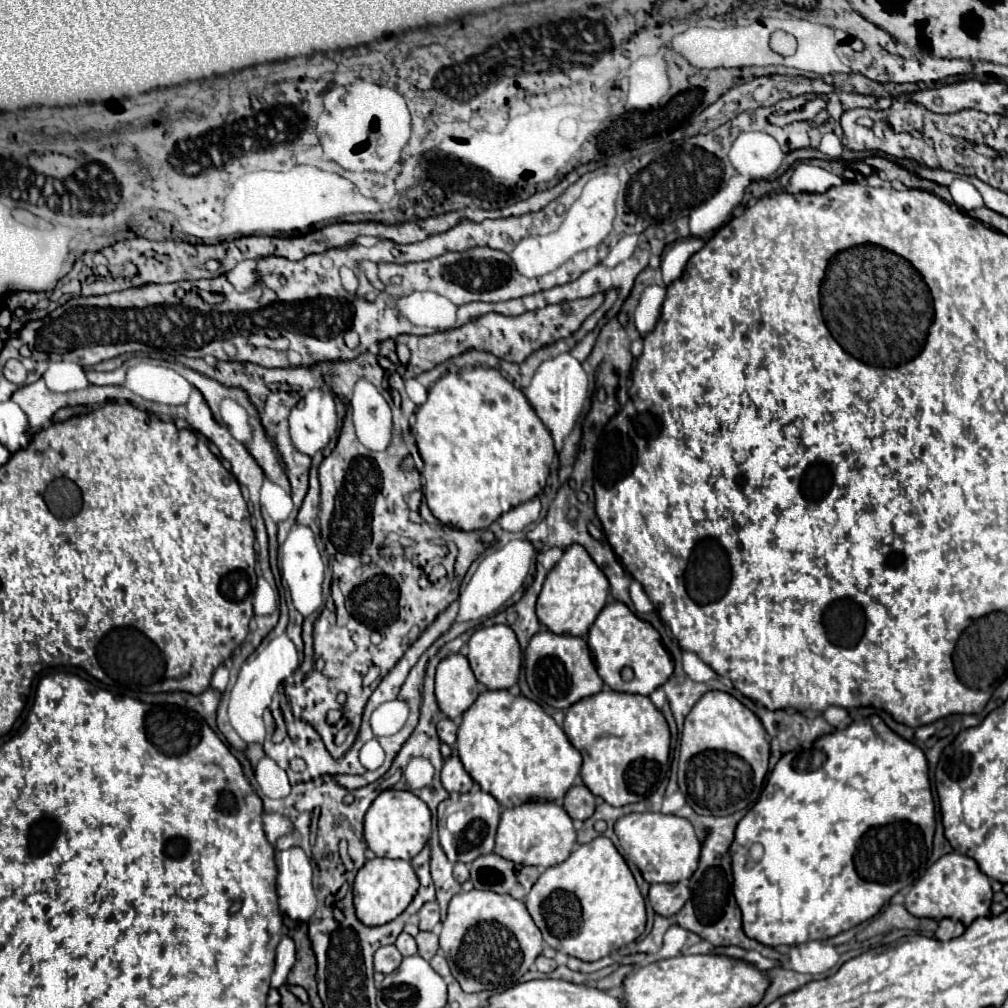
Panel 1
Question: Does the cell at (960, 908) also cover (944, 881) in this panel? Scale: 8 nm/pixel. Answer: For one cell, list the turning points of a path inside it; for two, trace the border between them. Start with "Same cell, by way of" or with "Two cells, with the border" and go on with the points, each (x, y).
Same cell, by way of (960, 890)

